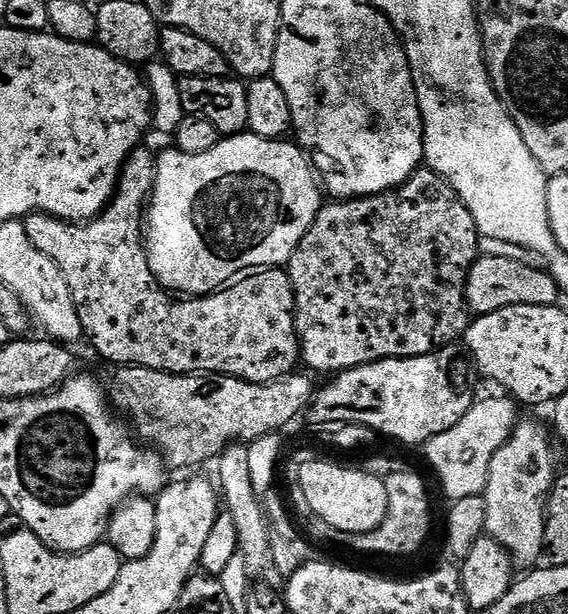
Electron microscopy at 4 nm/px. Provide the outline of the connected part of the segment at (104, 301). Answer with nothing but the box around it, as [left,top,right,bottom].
[23,146,300,384]

